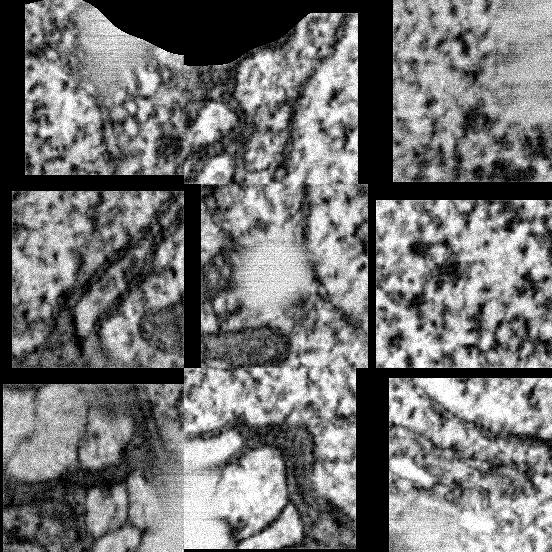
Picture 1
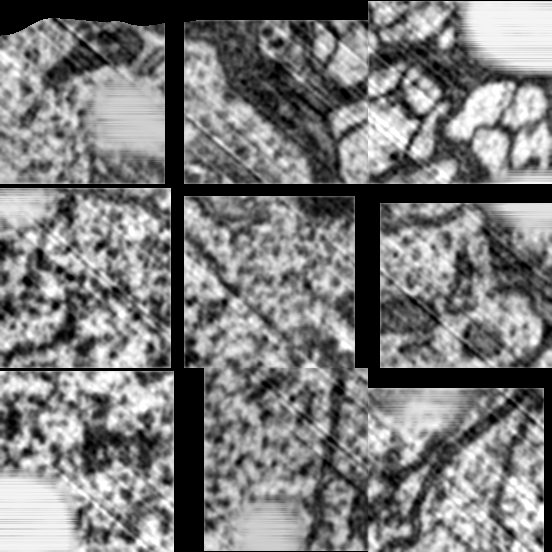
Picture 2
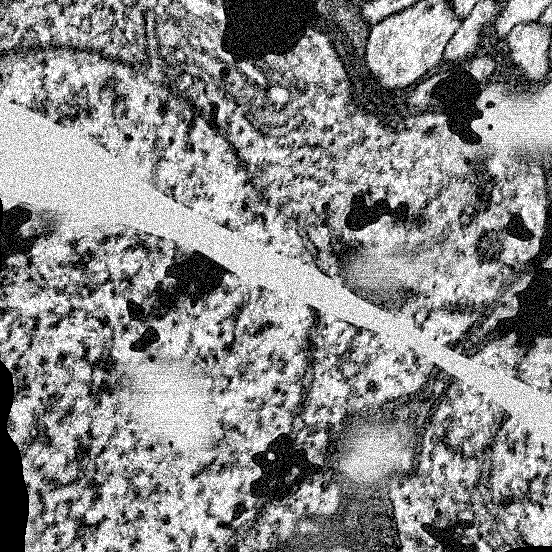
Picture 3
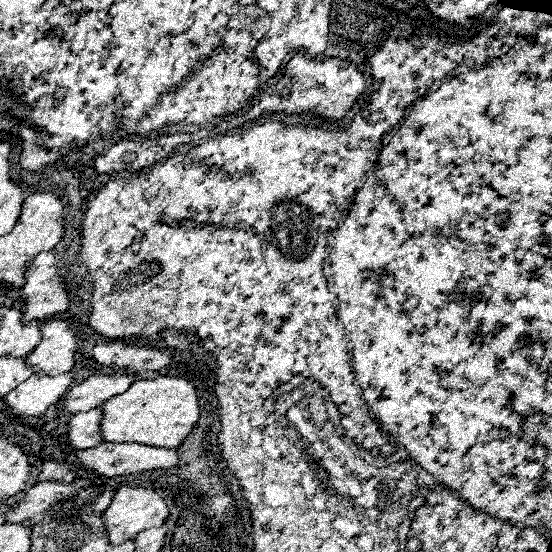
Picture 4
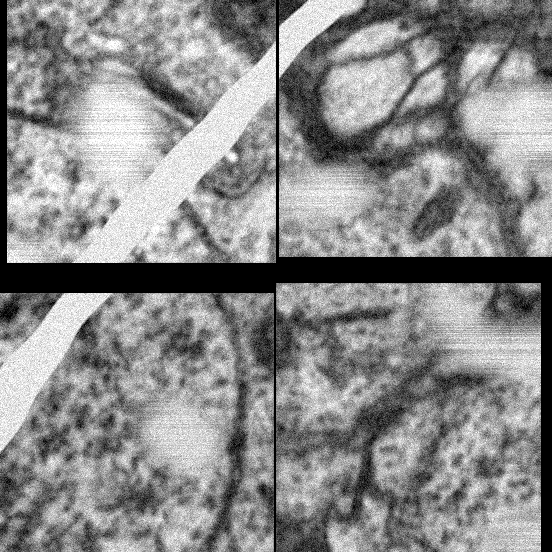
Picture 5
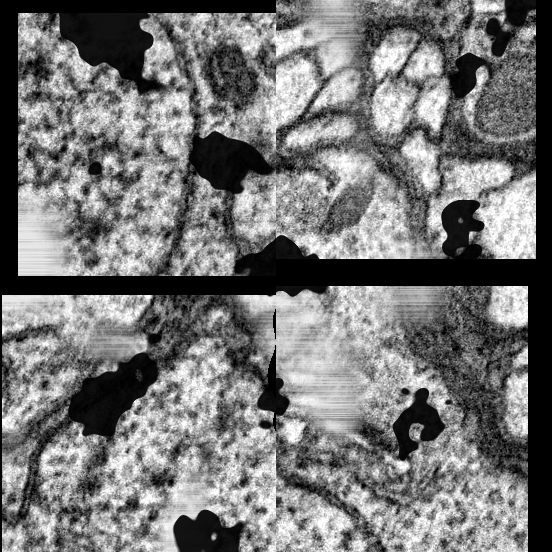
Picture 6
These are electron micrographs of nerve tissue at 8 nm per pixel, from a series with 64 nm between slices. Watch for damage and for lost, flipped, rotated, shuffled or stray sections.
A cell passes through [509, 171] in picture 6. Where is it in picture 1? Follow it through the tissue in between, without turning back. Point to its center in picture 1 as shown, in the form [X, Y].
[60, 411]

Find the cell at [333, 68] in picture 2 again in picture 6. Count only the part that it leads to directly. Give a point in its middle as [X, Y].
[516, 300]

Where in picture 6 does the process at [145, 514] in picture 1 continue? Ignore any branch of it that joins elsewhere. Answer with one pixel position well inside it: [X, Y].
[393, 100]

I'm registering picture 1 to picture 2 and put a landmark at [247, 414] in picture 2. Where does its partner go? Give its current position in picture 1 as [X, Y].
[388, 229]

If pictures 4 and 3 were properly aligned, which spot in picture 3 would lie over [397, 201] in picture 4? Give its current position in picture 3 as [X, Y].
[257, 373]

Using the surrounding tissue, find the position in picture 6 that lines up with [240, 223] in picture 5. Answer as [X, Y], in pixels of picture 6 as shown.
[411, 529]

